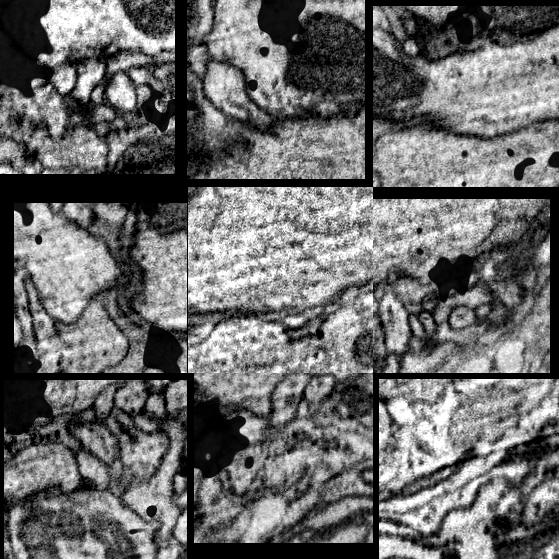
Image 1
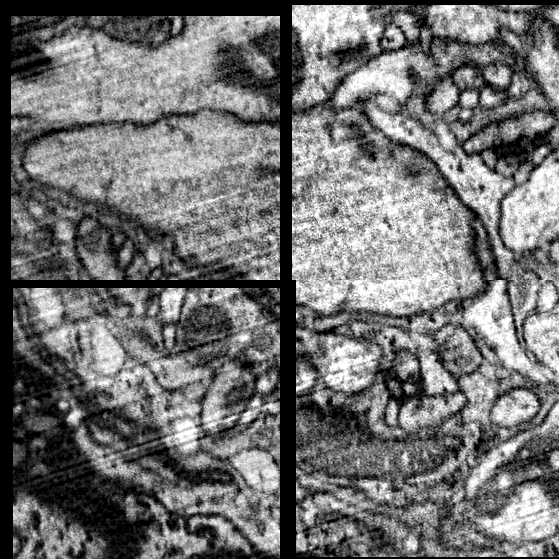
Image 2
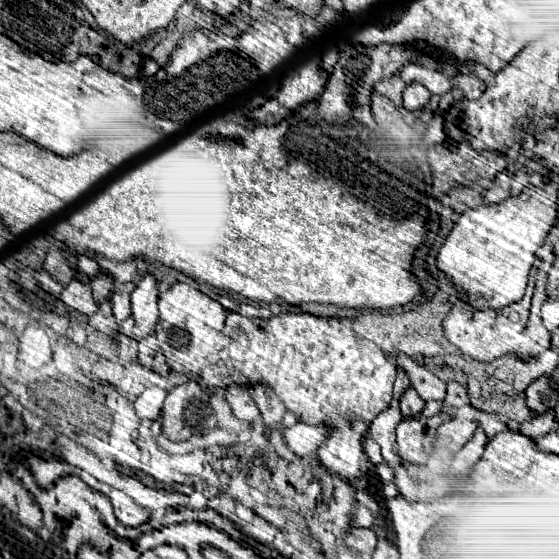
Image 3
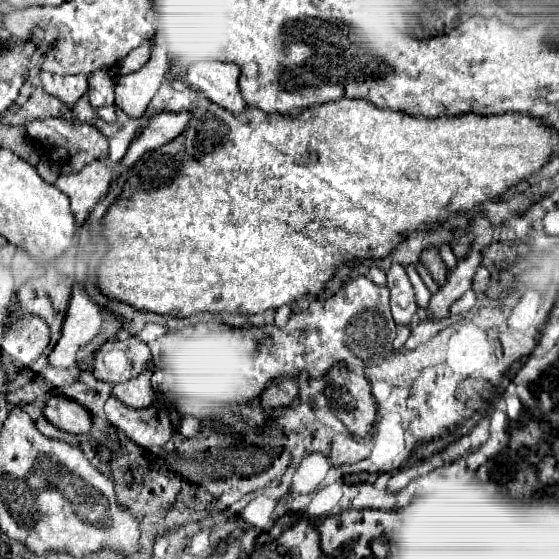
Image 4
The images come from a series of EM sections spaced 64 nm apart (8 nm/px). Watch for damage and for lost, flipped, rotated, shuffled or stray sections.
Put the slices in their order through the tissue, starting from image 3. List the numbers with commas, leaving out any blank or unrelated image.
3, 1, 4, 2

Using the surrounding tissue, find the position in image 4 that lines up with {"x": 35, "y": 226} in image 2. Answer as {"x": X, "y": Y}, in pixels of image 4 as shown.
{"x": 533, "y": 210}

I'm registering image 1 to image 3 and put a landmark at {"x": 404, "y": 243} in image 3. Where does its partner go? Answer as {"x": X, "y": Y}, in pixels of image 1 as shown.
{"x": 164, "y": 265}

